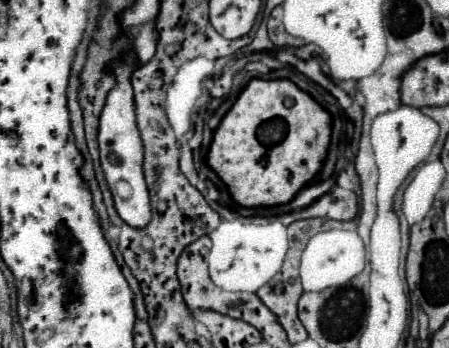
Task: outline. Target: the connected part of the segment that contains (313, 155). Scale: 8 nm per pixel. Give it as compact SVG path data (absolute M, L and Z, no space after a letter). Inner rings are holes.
M254 78L242 90L232 110L222 118L220 126L214 132L208 164L224 180L232 198L242 206L278 206L290 202L298 190L302 190L321 170L328 144L330 144L332 116L324 110L310 94L300 90L290 80L260 80ZM284 96L292 96L296 104L292 108L284 106Z

